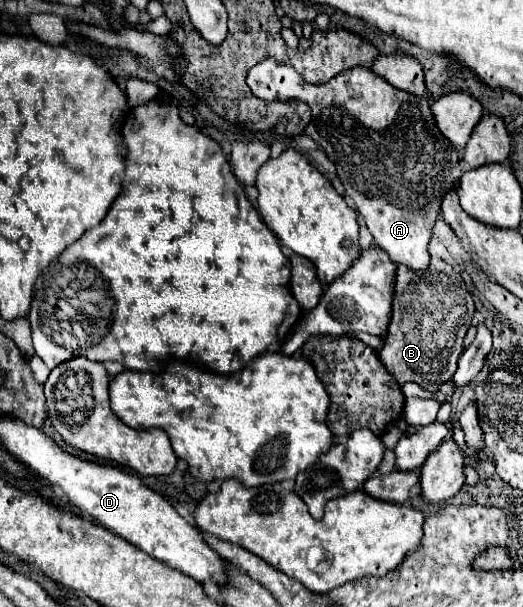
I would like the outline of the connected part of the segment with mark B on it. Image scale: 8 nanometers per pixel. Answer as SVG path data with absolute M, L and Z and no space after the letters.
M431 257L429 267L421 273L399 265L393 315L379 359L399 383L415 381L423 389L437 391L439 385L451 379L457 369L457 359L463 351L463 337L471 325L473 313L475 305L465 289L463 277L455 273L447 261Z

